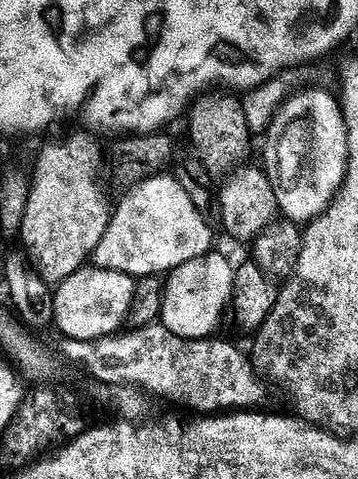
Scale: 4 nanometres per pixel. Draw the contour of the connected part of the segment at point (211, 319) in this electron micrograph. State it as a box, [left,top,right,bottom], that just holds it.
[163,251,236,341]

